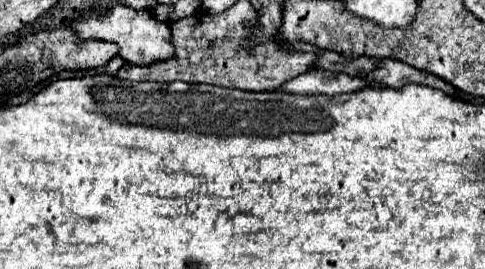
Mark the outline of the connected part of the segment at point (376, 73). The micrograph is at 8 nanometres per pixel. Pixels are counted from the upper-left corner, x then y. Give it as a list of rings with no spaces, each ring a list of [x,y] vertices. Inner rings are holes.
[[[381,60],[379,66],[373,72],[365,74],[363,78],[367,82],[375,82],[375,84],[381,84],[381,86],[387,86],[387,88],[395,88],[395,90],[397,88],[403,88],[403,86],[407,86],[411,82],[415,82],[415,84],[439,88],[445,94],[455,96],[455,88],[449,86],[447,82],[443,82],[441,78],[437,78],[433,74],[427,74],[423,70],[411,68],[409,64],[399,62],[399,60]]]

